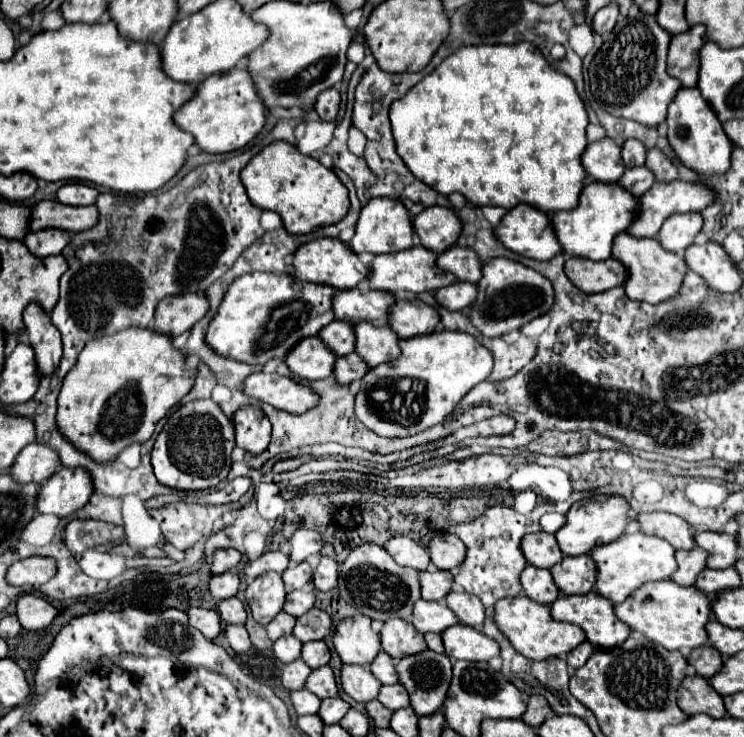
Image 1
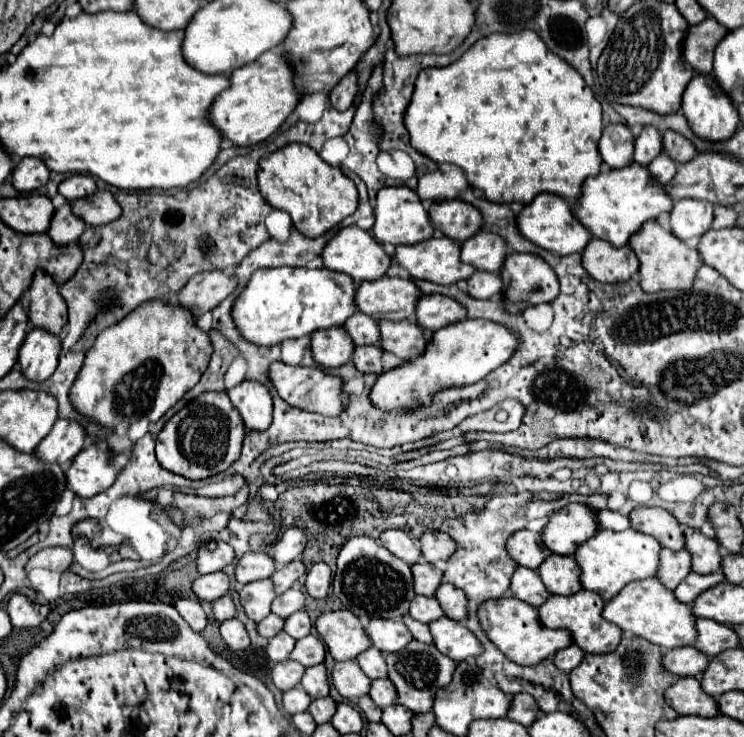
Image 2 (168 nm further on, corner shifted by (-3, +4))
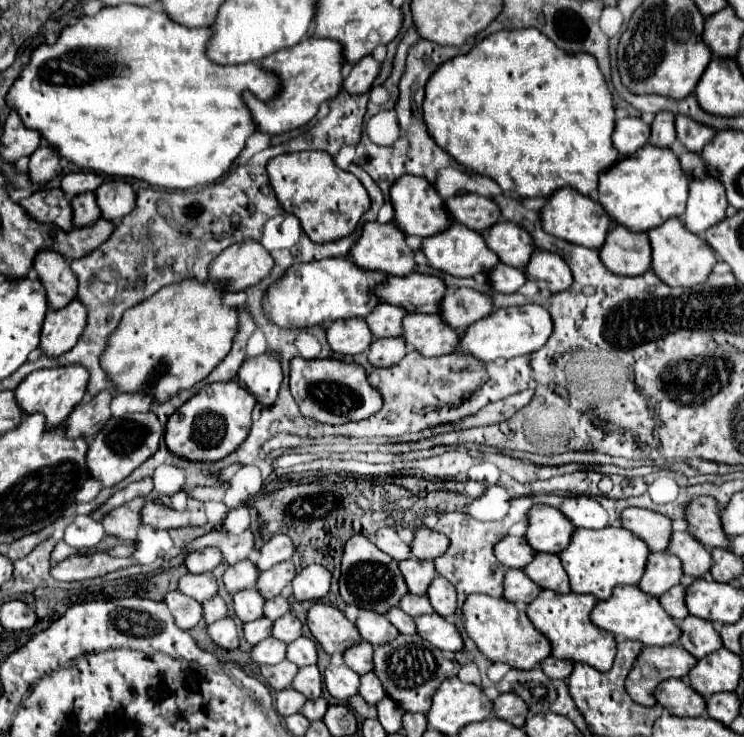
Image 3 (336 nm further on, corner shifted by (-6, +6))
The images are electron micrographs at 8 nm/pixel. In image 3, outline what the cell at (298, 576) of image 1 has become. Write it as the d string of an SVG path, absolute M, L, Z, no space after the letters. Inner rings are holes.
M284 561L284 563L278 563L276 567L260 573L256 587L258 587L258 591L260 591L266 599L272 599L272 597L280 595L282 591L286 591L294 577L296 577L294 563L292 563L292 561Z

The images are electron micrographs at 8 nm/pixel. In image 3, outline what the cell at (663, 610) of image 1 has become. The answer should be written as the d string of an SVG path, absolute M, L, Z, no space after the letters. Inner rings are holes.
M618 585L608 601L598 601L590 619L596 627L614 633L618 639L634 639L644 645L672 645L680 639L678 623L660 607L658 597L644 593L638 585Z

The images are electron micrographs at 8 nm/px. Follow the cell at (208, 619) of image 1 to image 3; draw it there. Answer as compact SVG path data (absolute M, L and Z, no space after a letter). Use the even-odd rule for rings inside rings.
M170 591L164 597L164 603L172 611L172 615L176 619L176 625L182 627L182 629L186 629L186 631L192 629L192 627L196 627L198 621L202 619L202 605L196 599L186 597L180 591Z

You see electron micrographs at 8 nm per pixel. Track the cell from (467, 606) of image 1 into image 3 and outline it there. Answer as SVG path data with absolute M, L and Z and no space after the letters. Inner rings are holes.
M436 577L430 587L428 587L428 599L434 607L434 611L442 617L452 619L456 613L456 589L452 587L452 583L448 583L444 577Z

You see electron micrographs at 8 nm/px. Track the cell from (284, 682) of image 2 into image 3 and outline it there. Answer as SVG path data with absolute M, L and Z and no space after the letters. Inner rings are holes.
M284 659L282 663L276 663L276 665L262 665L260 667L262 677L276 691L282 691L282 689L290 687L292 685L292 679L296 677L296 671L298 671L298 667L292 665L288 659Z

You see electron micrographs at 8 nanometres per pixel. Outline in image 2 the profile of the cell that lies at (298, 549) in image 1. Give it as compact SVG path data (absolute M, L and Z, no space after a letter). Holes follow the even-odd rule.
M285 529L273 543L269 555L273 557L273 561L277 565L287 565L289 561L295 561L301 557L303 549L305 549L305 535L301 533L301 529Z

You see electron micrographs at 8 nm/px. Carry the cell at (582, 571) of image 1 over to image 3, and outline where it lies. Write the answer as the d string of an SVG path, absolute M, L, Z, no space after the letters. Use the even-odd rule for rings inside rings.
M536 553L534 561L524 567L526 575L542 589L552 589L558 593L570 593L568 573L560 567L560 557L552 553Z

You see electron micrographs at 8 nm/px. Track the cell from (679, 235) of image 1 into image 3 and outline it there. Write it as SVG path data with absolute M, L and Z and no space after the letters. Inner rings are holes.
M708 175L704 179L696 179L690 183L690 197L682 223L688 227L688 231L698 235L720 223L724 219L726 207L726 193L716 177Z

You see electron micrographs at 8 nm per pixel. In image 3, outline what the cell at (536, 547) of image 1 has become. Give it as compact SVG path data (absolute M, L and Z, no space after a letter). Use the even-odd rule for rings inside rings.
M508 535L502 541L498 541L494 553L504 567L518 567L518 569L524 569L536 557L536 551L532 551L532 547L524 543L524 537L514 535Z

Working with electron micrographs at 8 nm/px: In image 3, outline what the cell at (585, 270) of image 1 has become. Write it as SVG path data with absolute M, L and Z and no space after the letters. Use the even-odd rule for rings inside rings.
M616 225L604 247L600 259L614 275L642 275L650 269L650 243L646 233L630 233L626 227Z

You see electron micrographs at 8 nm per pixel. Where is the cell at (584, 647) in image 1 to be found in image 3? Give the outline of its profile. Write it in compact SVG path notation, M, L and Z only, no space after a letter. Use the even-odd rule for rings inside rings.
M550 655L542 661L542 671L552 679L566 679L572 673L572 665L574 665L572 661L556 659L554 655Z

